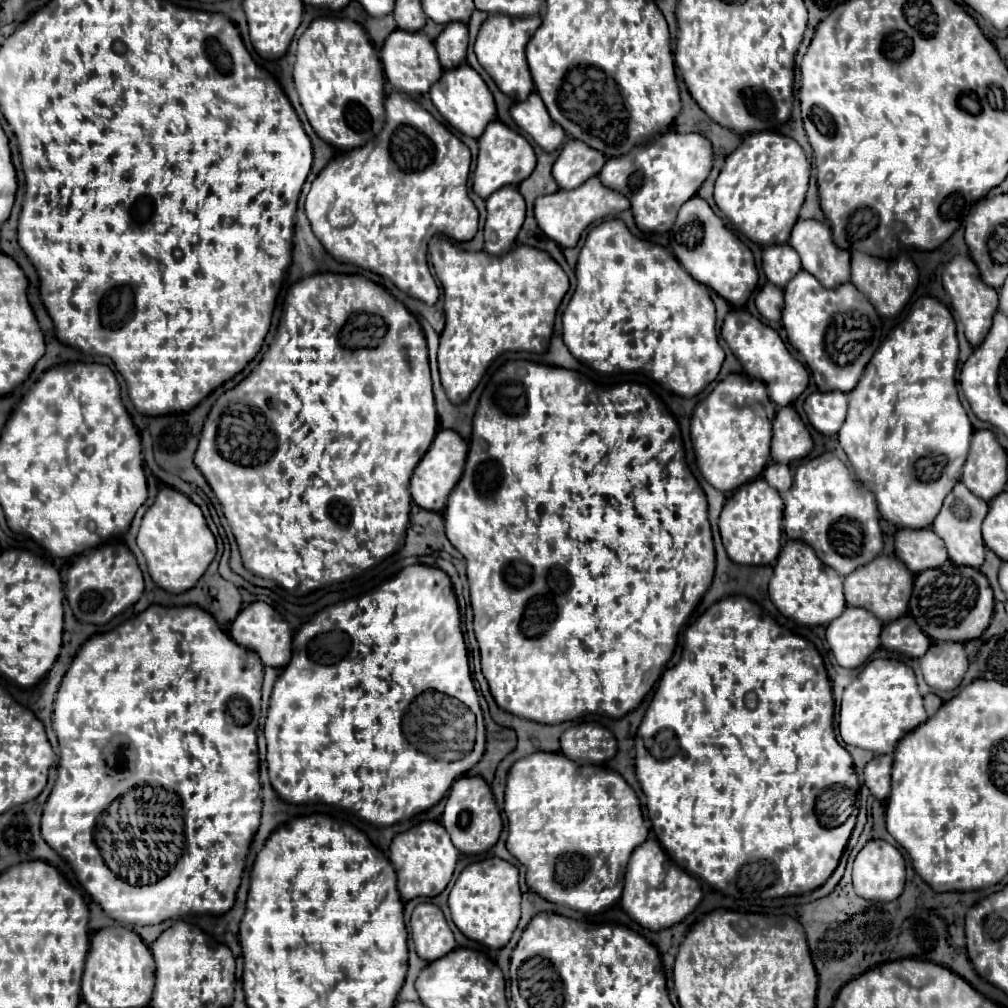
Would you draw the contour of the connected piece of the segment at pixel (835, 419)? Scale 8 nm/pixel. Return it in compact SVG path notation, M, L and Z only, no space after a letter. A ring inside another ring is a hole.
M814 392L804 402L804 412L810 424L826 434L832 436L840 430L848 408L848 396L844 392Z

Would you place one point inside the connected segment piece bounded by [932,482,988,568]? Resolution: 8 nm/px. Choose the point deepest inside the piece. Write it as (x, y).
(962, 537)

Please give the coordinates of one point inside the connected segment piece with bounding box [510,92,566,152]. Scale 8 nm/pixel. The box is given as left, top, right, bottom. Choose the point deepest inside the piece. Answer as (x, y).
(530, 115)

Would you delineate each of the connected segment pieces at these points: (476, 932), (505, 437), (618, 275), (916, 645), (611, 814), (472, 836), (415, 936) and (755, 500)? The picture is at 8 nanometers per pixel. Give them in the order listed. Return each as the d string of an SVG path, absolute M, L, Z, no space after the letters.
M496 856L466 866L450 890L448 906L452 922L466 938L476 940L488 948L506 946L520 920L518 868Z
M516 360L496 372L482 392L472 434L472 452L460 482L448 496L444 522L448 540L466 560L482 674L488 680L496 704L506 712L540 724L560 724L598 710L612 718L622 718L630 710L638 708L638 704L660 680L666 662L674 654L680 628L712 584L714 576L714 544L706 494L686 466L682 444L678 442L680 430L676 420L646 386L622 384L614 390L598 392L596 406L584 378L578 372Z
M606 220L598 226L594 226L590 232L588 232L588 238L580 250L580 256L578 256L578 264L576 264L576 278L578 278L578 286L576 286L576 292L568 304L568 308L564 310L564 316L562 316L562 338L564 338L564 344L568 346L568 350L572 352L572 356L580 362L586 362L590 364L594 370L602 372L602 374L612 374L612 372L648 372L656 382L660 382L662 386L666 386L670 392L678 394L678 396L684 396L684 398L692 398L696 396L698 392L704 390L706 384L710 384L718 372L720 372L720 366L724 362L724 350L722 346L718 344L718 336L716 336L716 312L714 312L714 302L708 294L708 288L700 282L696 282L692 276L688 276L688 272L684 272L684 268L680 266L680 262L664 248L664 246L658 246L658 244L652 244L648 240L642 240L638 236L634 236L626 224L622 220Z
M902 616L882 628L882 646L886 650L920 658L930 648L930 640L928 636L924 636L924 632L920 632L912 616Z
M534 752L534 754L530 754L526 758L520 758L520 760L516 760L512 764L512 768L508 772L508 782L506 782L506 806L504 806L504 812L508 816L506 848L526 868L526 884L528 884L528 888L534 890L536 894L540 894L548 902L554 902L554 904L560 904L560 906L568 906L572 910L582 910L582 912L600 912L602 908L614 904L620 898L620 892L624 888L624 872L626 872L628 858L634 852L634 848L640 846L648 838L648 828L644 826L640 802L638 802L634 790L626 784L626 780L616 770L608 770L604 766L592 766L592 764L580 766L580 764L568 760L560 752L554 752L554 754L550 754L550 752Z
M462 776L452 784L446 810L442 814L442 824L452 836L452 844L464 854L488 852L502 832L502 818L494 804L490 786L480 776Z
M418 904L412 912L409 928L418 956L428 962L446 956L456 946L454 934L436 904Z
M756 478L742 484L724 504L720 514L720 534L722 544L730 560L738 564L772 564L780 552L782 540L782 512L784 502L776 488L772 488L764 478Z

